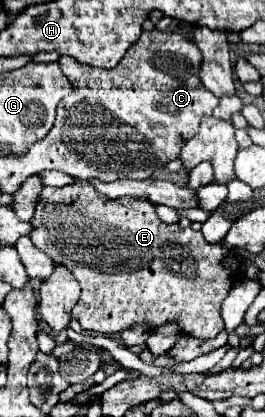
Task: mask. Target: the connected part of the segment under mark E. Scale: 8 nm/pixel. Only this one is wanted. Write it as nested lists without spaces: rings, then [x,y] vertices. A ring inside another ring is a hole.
[[[75,181],[67,187],[43,187],[39,207],[35,209],[35,217],[31,221],[33,245],[39,245],[55,263],[63,263],[81,285],[81,299],[77,307],[73,307],[73,317],[81,323],[81,327],[85,331],[97,331],[111,337],[137,323],[145,323],[149,331],[155,331],[165,323],[175,323],[185,335],[203,341],[217,337],[217,333],[225,329],[221,303],[239,281],[239,273],[223,265],[229,249],[225,249],[223,243],[207,243],[203,233],[193,231],[191,227],[181,229],[179,223],[163,223],[155,211],[155,205],[143,197],[109,199],[81,187],[93,185],[87,181]],[[81,221],[103,225],[103,233],[95,233],[93,237],[85,237],[81,241],[71,241],[69,235],[73,235],[73,227]]]

